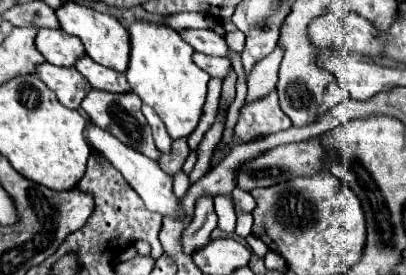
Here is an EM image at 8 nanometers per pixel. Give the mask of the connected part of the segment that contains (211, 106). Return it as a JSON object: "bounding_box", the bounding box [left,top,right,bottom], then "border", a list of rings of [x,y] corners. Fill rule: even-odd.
{"bounding_box":[188,78,223,149],"border":[[[211,78],[208,83],[204,113],[200,123],[198,123],[198,127],[196,127],[196,129],[194,129],[194,133],[188,137],[190,149],[196,149],[196,147],[198,147],[198,143],[200,143],[200,141],[202,141],[202,137],[204,137],[204,133],[206,133],[206,131],[212,127],[212,123],[216,121],[222,84],[223,80],[218,78]]]}

